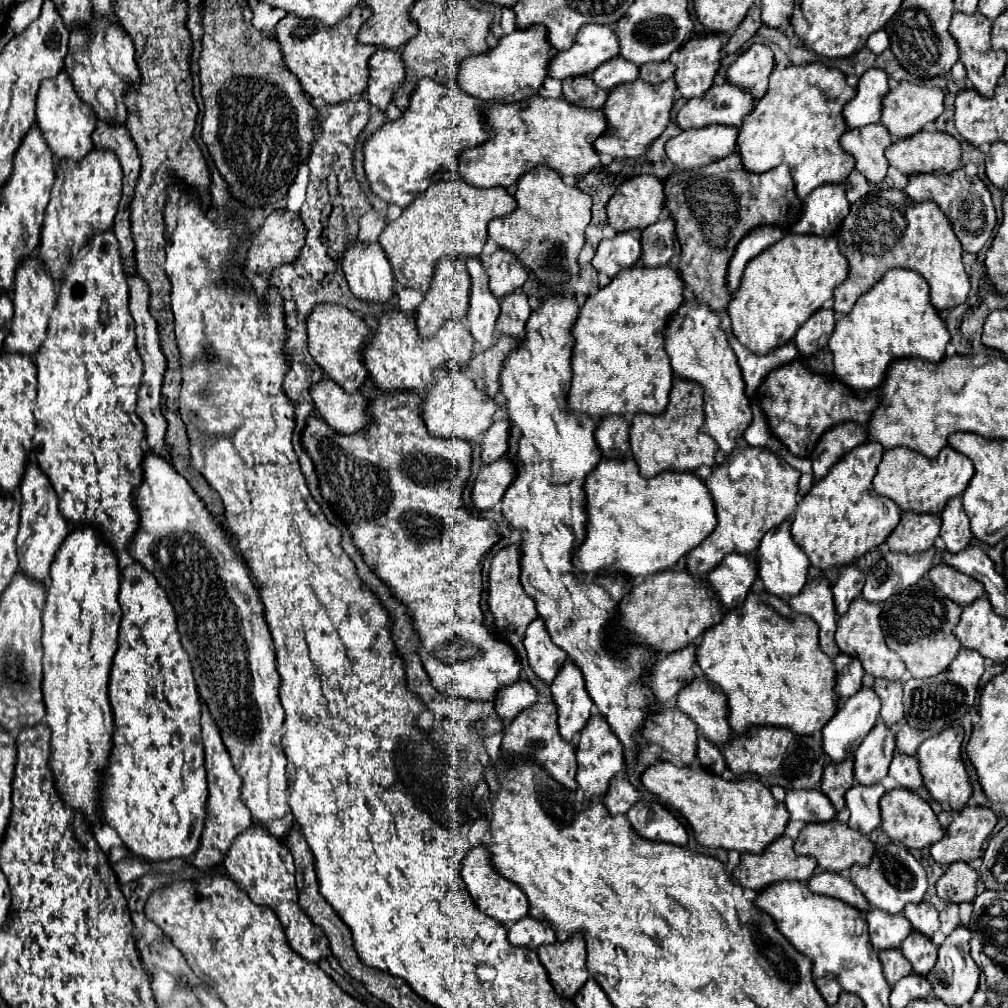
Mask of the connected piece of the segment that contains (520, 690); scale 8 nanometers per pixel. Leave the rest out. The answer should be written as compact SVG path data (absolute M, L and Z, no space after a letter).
M524 680L500 688L494 696L494 708L502 720L514 720L516 714L532 706L534 702L536 702L536 690Z

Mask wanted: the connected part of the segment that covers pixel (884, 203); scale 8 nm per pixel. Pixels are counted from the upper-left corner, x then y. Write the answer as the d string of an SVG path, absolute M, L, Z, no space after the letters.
M894 188L870 192L850 206L850 212L840 228L840 248L850 264L850 272L848 278L834 290L834 312L838 314L848 314L858 296L864 294L868 288L872 288L892 268L908 268L922 274L930 286L932 306L938 312L964 304L964 300L968 298L970 282L962 266L962 246L952 232L950 220L940 212L940 208L934 202L914 202L902 190Z

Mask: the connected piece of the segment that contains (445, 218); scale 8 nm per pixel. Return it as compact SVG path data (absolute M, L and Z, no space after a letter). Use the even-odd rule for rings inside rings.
M462 178L434 182L428 186L426 192L422 192L412 204L404 208L398 220L386 224L378 242L392 264L394 280L402 286L414 288L424 294L430 288L434 264L438 258L478 256L488 238L486 224L492 218L514 212L514 208L516 208L514 196L510 196L508 190L502 186L480 190L468 186Z

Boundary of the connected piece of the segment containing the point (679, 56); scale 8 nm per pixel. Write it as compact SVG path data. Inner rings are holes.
M700 36L690 38L682 48L678 48L670 62L676 66L674 80L682 98L690 100L696 96L704 96L712 86L712 80L720 68L722 58L722 40L724 36Z

